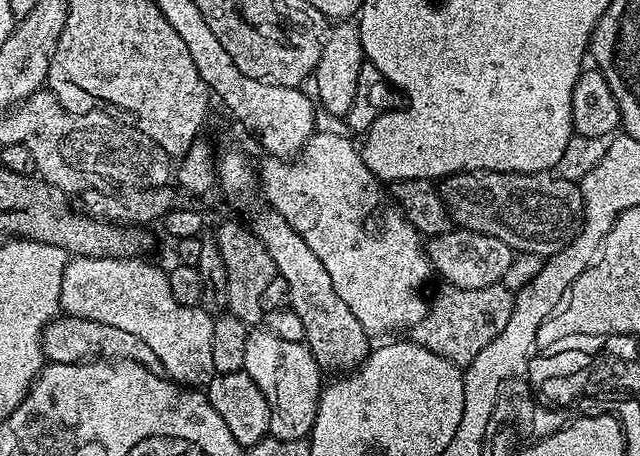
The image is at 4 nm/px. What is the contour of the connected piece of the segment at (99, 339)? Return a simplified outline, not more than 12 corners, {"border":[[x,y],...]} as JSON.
{"border":[[67,314],[44,325],[50,364],[97,358],[160,368],[142,338]]}

